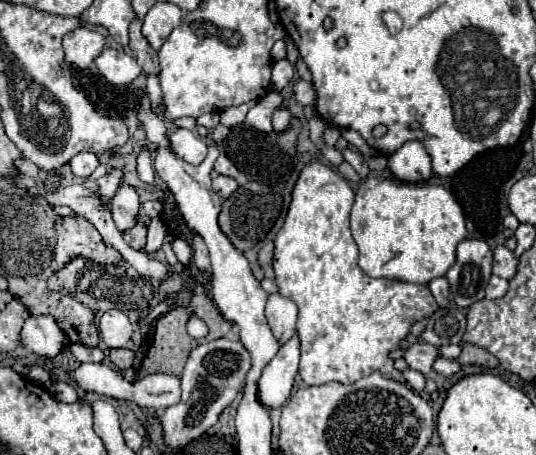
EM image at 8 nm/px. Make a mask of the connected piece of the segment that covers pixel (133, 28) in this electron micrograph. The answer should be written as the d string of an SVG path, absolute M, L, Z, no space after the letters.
M139 17L133 19L133 23L129 25L129 51L133 53L135 61L139 63L139 67L151 75L151 73L159 73L159 59L157 59L157 51L147 43L147 39L141 35L141 25L143 21Z

